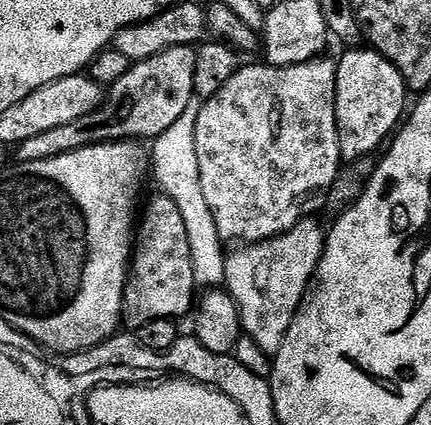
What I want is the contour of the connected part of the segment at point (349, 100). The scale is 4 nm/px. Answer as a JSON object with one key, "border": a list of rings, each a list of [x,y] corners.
{"border":[[[359,49],[344,50],[347,52],[338,56],[335,68],[335,120],[339,126],[339,153],[347,161],[370,156],[370,151],[378,152],[388,136],[400,126],[409,107],[409,88],[396,67],[374,49],[355,50]]]}

